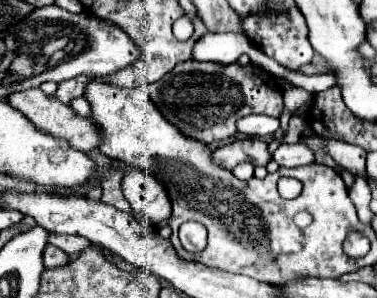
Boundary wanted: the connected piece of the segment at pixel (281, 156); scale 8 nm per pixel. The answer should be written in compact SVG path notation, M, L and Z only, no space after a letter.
M282 142L274 150L274 160L280 166L286 166L286 168L298 168L298 166L312 164L314 162L314 152L304 142L298 142L298 144Z

